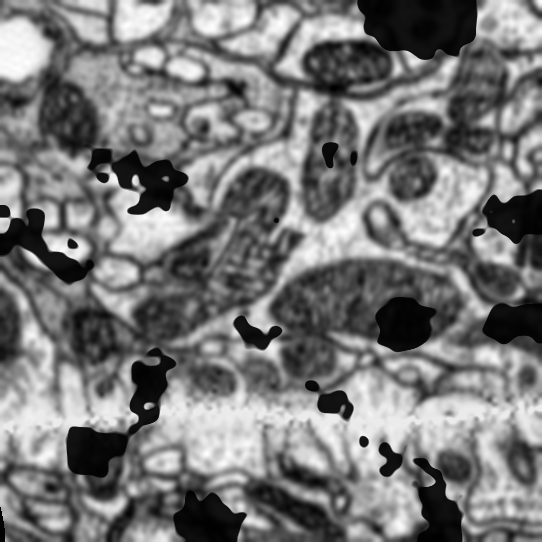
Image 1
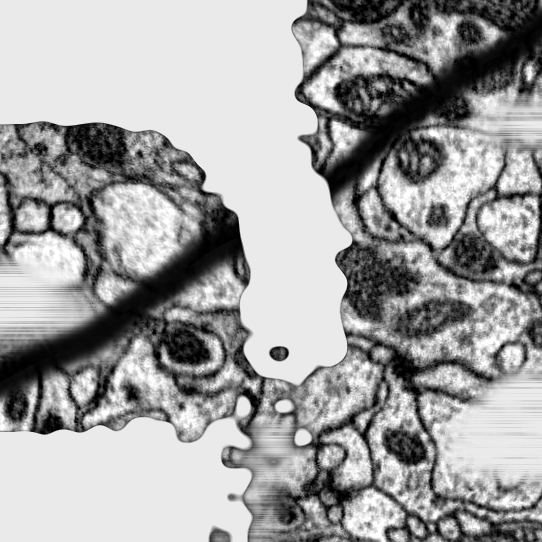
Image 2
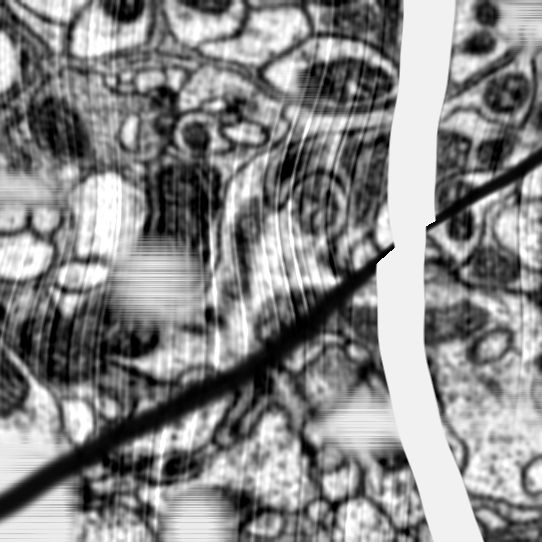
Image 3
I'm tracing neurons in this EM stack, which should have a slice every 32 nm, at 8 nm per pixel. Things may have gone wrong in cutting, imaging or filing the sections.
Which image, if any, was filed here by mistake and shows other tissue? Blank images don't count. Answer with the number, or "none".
none

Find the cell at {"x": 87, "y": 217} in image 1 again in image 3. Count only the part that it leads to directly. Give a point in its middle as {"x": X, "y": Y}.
{"x": 44, "y": 219}

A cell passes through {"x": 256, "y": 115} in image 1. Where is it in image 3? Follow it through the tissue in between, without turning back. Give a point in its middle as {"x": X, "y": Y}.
{"x": 244, "y": 133}

